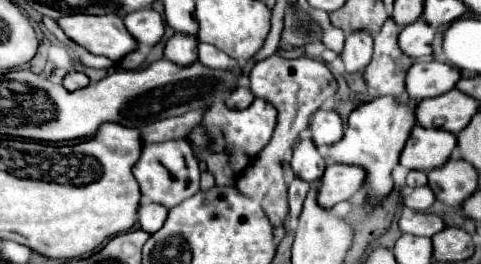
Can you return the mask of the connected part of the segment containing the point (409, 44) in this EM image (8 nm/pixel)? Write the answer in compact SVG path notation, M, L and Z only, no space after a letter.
M418 19L418 21L414 21L402 29L398 43L400 43L402 51L406 51L406 55L410 55L412 59L418 59L422 55L432 53L434 33L436 33L436 29L432 25Z

